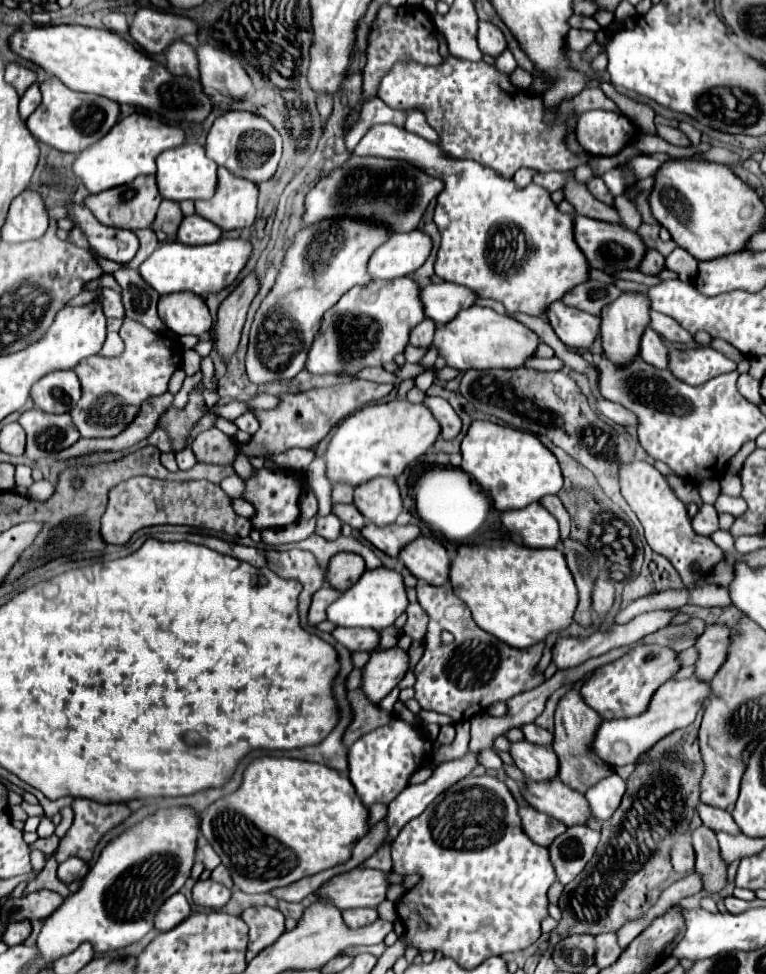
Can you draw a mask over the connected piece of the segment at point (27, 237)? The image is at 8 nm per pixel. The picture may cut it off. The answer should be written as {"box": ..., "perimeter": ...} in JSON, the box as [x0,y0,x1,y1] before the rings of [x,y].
{"box":[2,189,48,243],"perimeter":[[[24,189],[10,205],[8,211],[8,219],[2,227],[2,241],[6,243],[22,243],[22,241],[32,241],[32,239],[40,239],[48,229],[48,209],[44,205],[44,199],[38,191],[32,189]]]}

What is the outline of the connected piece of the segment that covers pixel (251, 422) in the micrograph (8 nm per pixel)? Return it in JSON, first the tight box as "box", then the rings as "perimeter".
{"box":[234,411,258,435],"perimeter":[[[250,411],[242,413],[238,419],[234,419],[234,423],[236,423],[242,431],[246,431],[246,433],[250,433],[250,435],[254,435],[254,433],[258,431],[258,419],[256,419]]]}

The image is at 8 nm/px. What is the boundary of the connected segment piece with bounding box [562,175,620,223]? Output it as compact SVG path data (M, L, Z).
M574 175L566 179L562 191L564 191L564 199L568 203L572 203L572 207L576 209L578 215L594 217L598 221L616 221L616 223L620 223L618 211L614 211L612 207L608 207L608 205L600 203L598 199L594 199L590 195L590 191L586 189L586 185L584 183L578 183L574 179Z

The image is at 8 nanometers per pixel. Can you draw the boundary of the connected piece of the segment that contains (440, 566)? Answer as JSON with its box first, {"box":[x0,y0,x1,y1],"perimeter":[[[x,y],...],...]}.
{"box":[398,537,450,585],"perimeter":[[[418,537],[410,541],[398,557],[416,579],[422,579],[430,585],[448,583],[450,557],[438,541],[430,537]]]}

